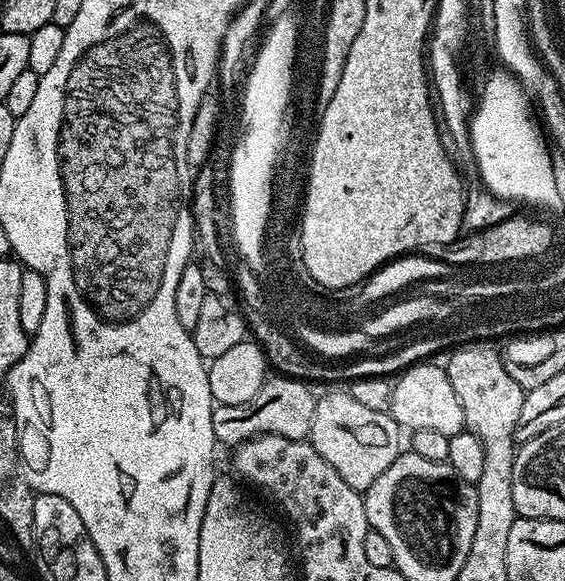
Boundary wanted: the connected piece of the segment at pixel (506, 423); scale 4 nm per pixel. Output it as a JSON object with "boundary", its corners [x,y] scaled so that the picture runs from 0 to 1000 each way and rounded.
{"boundary":[[[865,589],[818,590],[793,608],[795,627],[786,628],[786,637],[791,651],[798,651],[812,699],[819,699],[825,738],[837,744],[855,764],[910,761],[931,670],[922,668],[904,644],[897,644],[885,604],[871,596]]]}

